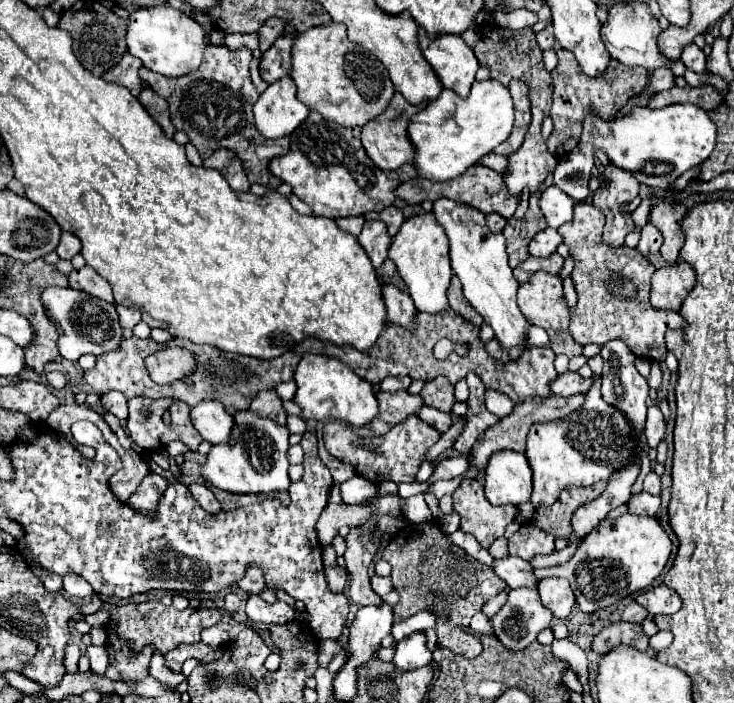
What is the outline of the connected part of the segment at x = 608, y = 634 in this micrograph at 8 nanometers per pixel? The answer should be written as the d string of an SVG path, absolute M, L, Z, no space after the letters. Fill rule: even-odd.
M612 623L608 625L604 631L600 631L594 641L592 641L592 651L604 655L612 649L616 649L618 645L628 645L628 647L636 647L640 651L648 649L648 637L644 635L642 627L638 623Z

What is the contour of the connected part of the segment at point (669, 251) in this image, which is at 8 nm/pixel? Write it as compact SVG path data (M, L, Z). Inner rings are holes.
M660 201L658 205L654 205L650 213L650 221L664 237L660 255L668 263L676 263L680 259L680 249L684 245L684 233L680 229L680 223L686 213L688 213L688 207L684 203L666 203L666 201Z

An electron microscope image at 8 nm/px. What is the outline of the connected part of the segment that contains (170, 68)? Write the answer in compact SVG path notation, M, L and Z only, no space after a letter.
M168 3L140 7L134 11L126 29L126 43L128 51L138 57L146 69L166 77L182 77L194 71L202 63L202 53L206 49L202 27Z

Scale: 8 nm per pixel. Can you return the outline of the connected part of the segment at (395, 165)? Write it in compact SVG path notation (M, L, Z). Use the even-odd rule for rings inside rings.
M394 93L394 97L392 97L388 109L386 109L380 117L368 121L368 125L362 127L362 135L360 135L362 145L364 145L366 153L368 153L368 157L370 157L380 169L400 169L404 163L412 161L412 157L414 157L414 147L412 147L412 143L408 141L406 125L408 125L408 115L414 115L418 109L420 109L420 107L410 105L408 101L404 101L404 97L402 97L400 93Z

